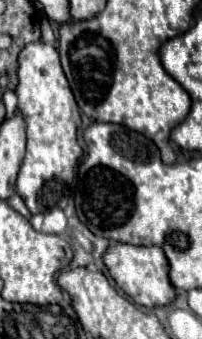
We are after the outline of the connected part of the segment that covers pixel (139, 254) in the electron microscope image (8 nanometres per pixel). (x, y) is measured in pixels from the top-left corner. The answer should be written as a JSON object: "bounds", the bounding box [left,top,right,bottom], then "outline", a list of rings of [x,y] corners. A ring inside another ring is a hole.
{"bounds":[104,243,176,307],"outline":[[[112,243],[104,255],[104,263],[116,285],[142,307],[164,307],[176,299],[176,289],[168,277],[168,259],[160,247],[138,247],[126,243]]]}

